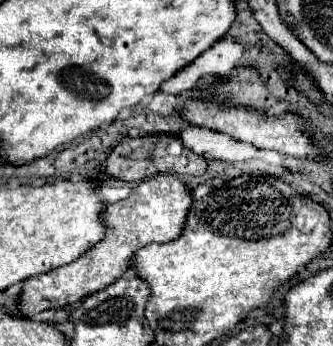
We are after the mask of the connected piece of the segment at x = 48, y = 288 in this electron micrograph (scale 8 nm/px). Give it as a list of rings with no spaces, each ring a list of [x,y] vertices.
[[[161,173],[161,177],[151,177],[149,181],[139,183],[127,199],[117,201],[105,209],[109,233],[105,235],[103,241],[99,241],[93,249],[89,249],[73,263],[61,265],[49,273],[31,277],[23,283],[21,313],[25,317],[35,317],[45,309],[77,303],[89,297],[91,293],[109,287],[127,269],[133,267],[137,249],[149,243],[167,243],[181,237],[181,229],[185,229],[185,217],[191,205],[193,205],[191,187],[173,175]]]

